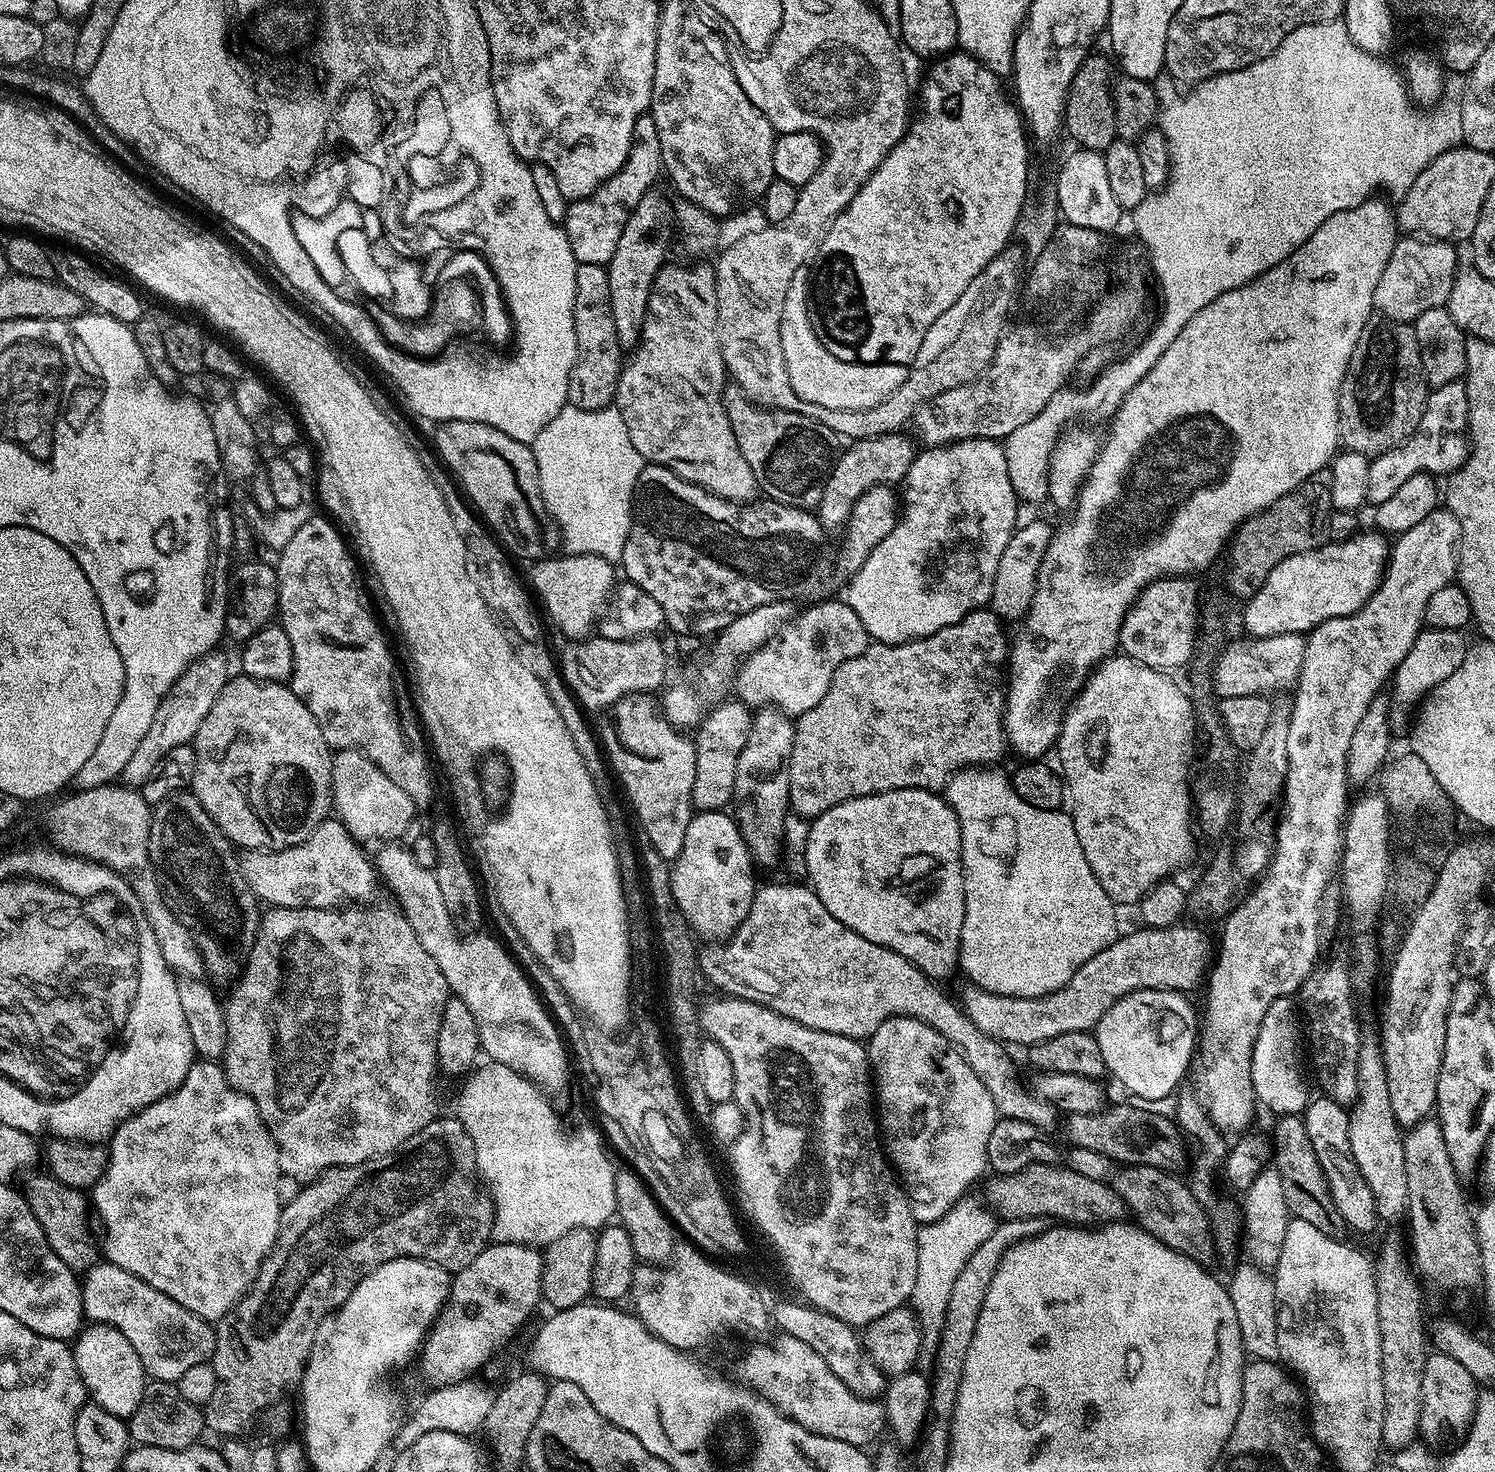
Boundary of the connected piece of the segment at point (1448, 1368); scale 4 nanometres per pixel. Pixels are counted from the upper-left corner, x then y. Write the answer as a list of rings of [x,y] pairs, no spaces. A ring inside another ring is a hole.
[[[1433,1351],[1426,1358],[1422,1370],[1419,1435],[1432,1446],[1437,1446],[1436,1444],[1442,1443],[1443,1440],[1455,1441],[1467,1436],[1476,1413],[1477,1399],[1478,1383],[1469,1370],[1457,1359],[1450,1358],[1450,1355]]]

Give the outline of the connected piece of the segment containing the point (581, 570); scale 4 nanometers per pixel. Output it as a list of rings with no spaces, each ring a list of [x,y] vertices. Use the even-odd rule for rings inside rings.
[[[594,555],[547,556],[529,568],[530,582],[540,596],[557,628],[570,640],[585,639],[594,629],[596,620],[605,615],[613,590],[613,563]]]

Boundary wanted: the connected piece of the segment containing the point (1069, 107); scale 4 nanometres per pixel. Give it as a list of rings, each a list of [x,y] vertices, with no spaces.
[[[1089,54],[1078,66],[1078,74],[1070,82],[1068,97],[1064,103],[1064,123],[1063,131],[1068,132],[1068,136],[1076,144],[1081,144],[1081,149],[1092,154],[1103,154],[1115,140],[1116,135],[1116,107],[1112,101],[1112,86],[1114,75],[1114,64],[1107,55],[1096,56]]]

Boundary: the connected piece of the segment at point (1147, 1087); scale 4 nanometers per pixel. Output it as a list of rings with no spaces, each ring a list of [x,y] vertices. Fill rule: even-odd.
[[[1138,990],[1126,994],[1102,1018],[1094,1029],[1098,1046],[1102,1049],[1102,1058],[1107,1075],[1113,1076],[1137,1101],[1164,1100],[1171,1097],[1185,1083],[1184,1075],[1192,1064],[1192,1051],[1198,1048],[1198,1020],[1192,1009],[1189,997],[1182,992],[1170,990]]]

